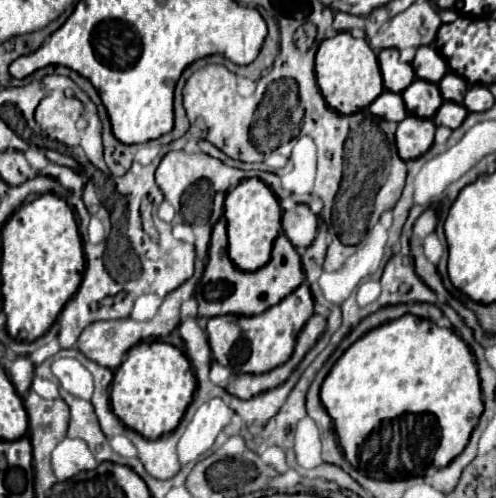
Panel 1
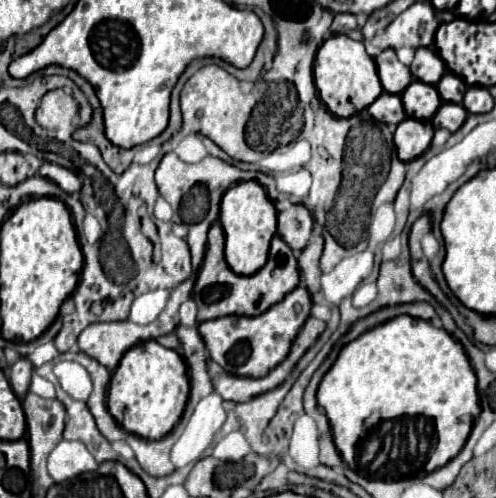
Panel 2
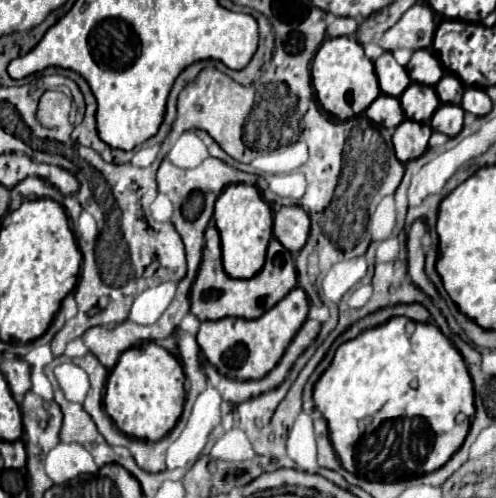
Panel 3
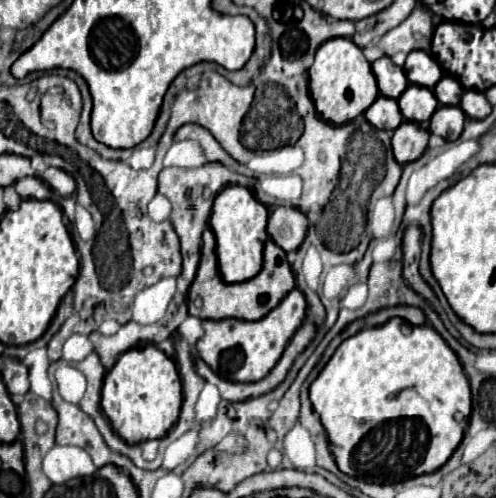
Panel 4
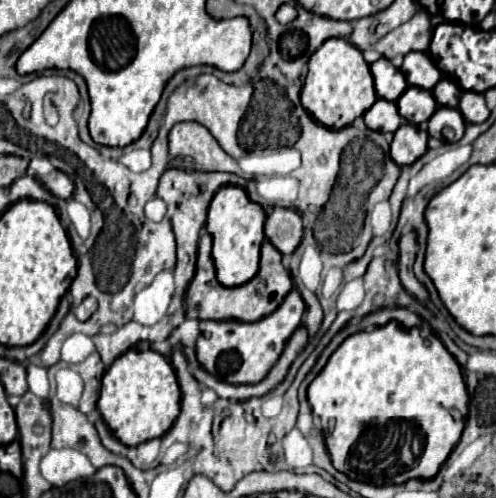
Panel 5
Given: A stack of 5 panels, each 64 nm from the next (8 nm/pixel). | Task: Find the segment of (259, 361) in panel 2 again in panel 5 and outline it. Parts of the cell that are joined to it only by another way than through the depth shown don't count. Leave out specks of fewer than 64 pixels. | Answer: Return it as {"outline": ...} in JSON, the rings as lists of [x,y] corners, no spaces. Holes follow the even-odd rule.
{"outline":[[[294,288],[276,312],[264,316],[258,322],[238,322],[238,320],[204,320],[200,322],[202,336],[196,342],[198,362],[222,382],[230,384],[256,384],[280,358],[288,338],[300,326],[306,304],[298,290]]]}

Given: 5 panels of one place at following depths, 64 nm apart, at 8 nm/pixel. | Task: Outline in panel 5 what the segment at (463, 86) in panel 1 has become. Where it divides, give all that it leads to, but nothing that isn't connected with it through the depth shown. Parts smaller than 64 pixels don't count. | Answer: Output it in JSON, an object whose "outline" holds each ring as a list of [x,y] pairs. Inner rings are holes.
{"outline":[[[442,78],[440,84],[436,84],[436,88],[432,90],[432,94],[434,94],[434,98],[436,98],[438,104],[456,108],[456,104],[460,102],[460,96],[462,96],[462,88],[454,80]]]}

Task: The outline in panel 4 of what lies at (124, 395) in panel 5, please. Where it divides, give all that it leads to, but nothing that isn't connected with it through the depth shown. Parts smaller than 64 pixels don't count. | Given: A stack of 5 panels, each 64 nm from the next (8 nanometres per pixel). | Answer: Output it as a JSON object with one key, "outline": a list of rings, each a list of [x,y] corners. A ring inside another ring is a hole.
{"outline":[[[148,344],[144,348],[130,348],[124,352],[114,368],[106,374],[104,388],[102,388],[102,410],[112,422],[112,428],[130,444],[144,442],[144,440],[158,440],[162,438],[178,420],[180,406],[182,406],[182,380],[178,374],[178,368],[172,358],[168,358],[162,350],[158,350],[154,344]]]}

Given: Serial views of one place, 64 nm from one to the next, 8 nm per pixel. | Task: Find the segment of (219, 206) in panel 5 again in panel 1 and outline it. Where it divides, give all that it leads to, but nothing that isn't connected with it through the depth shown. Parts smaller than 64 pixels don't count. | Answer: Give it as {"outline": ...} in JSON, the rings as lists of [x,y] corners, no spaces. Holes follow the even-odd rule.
{"outline":[[[258,178],[244,180],[236,188],[228,190],[224,216],[228,220],[228,254],[232,262],[240,270],[248,270],[248,272],[268,264],[274,240],[282,230],[282,224],[280,224],[282,210],[276,194]]]}

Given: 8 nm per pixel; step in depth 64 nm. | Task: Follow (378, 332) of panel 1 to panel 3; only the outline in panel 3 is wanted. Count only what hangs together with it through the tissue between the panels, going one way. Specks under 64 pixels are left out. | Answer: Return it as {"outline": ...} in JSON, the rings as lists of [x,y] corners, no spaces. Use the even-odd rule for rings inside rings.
{"outline":[[[396,316],[390,318],[388,322],[368,328],[362,334],[358,334],[354,340],[344,342],[338,350],[336,356],[332,360],[332,364],[328,366],[328,370],[320,376],[320,380],[314,386],[314,402],[316,408],[324,414],[328,428],[330,428],[330,440],[332,446],[340,458],[340,464],[344,470],[356,474],[358,478],[364,480],[372,480],[372,482],[400,482],[400,480],[410,480],[410,478],[418,478],[424,476],[428,472],[438,470],[440,466],[444,466],[452,454],[462,446],[468,430],[470,430],[470,418],[474,416],[476,408],[474,408],[474,386],[472,386],[472,378],[470,372],[466,368],[466,362],[462,358],[462,354],[458,352],[458,348],[442,334],[442,330],[434,324],[428,322],[414,322],[410,318],[404,316]]]}

